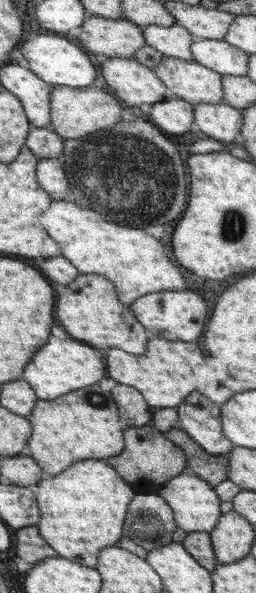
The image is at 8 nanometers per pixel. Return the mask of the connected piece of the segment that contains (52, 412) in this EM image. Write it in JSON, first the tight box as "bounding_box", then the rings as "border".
{"bounding_box":[26,384,126,476],"border":[[[100,384],[82,387],[57,398],[56,400],[38,399],[35,407],[26,417],[32,424],[32,438],[29,440],[30,456],[39,464],[39,467],[51,476],[60,474],[75,462],[86,459],[105,461],[119,455],[125,449],[124,430],[126,426],[120,419],[119,405],[111,391],[103,391]]]}

